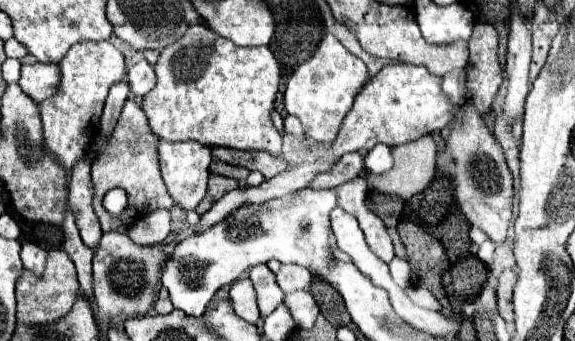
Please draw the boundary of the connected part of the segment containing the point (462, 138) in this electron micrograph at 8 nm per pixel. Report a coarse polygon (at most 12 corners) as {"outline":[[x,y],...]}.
{"outline":[[470,104],[436,166],[490,240],[508,240],[512,172]]}

